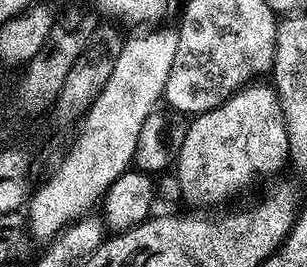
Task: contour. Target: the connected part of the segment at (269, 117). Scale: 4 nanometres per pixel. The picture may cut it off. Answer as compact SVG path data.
M261 85L244 87L215 109L189 119L187 137L179 140L181 148L178 151L176 148L175 151L175 167L177 163L177 183L181 186L182 197L193 199L195 206L205 207L208 203L225 203L232 195L247 190L256 179L265 179L289 163L287 125L283 121L283 109L277 100L277 93L272 86L257 86Z

